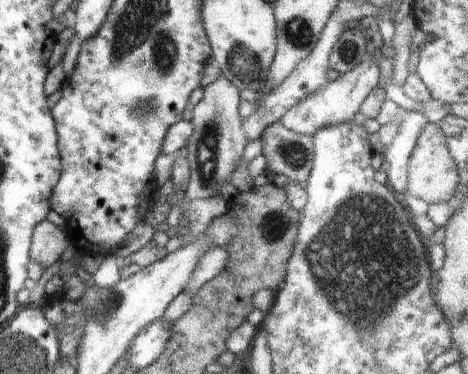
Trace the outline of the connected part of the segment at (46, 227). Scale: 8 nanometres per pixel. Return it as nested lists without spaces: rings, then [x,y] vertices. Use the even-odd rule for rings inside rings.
[[[43,219],[33,231],[31,237],[31,261],[49,267],[61,258],[70,237],[48,219]]]

